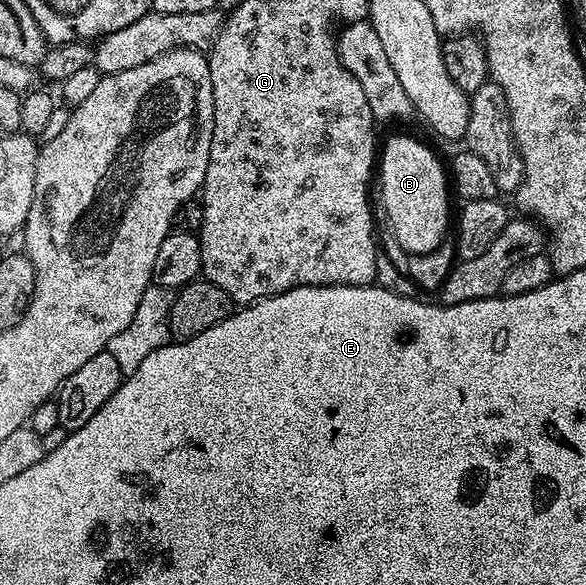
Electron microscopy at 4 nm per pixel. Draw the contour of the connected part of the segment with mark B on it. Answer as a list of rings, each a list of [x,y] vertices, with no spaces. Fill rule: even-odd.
[[[391,137],[381,145],[381,160],[377,165],[377,185],[383,192],[386,224],[391,226],[397,243],[410,253],[431,253],[449,237],[447,224],[452,224],[453,209],[447,198],[449,173],[439,157],[415,137]]]

